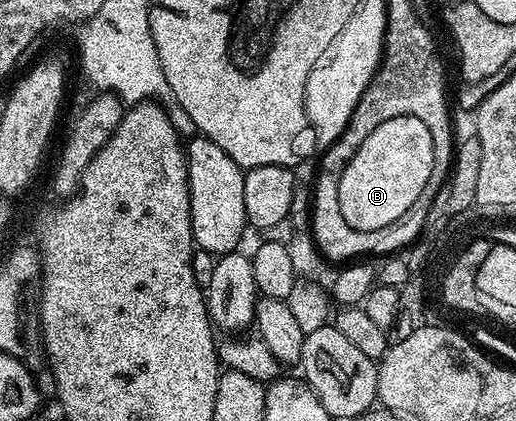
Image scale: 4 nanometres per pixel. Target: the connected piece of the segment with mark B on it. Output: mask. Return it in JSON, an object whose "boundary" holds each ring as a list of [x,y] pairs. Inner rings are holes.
{"boundary":[[[401,115],[379,124],[363,142],[339,180],[340,211],[357,229],[377,229],[399,219],[426,187],[432,170],[432,140],[427,125],[415,116]]]}

